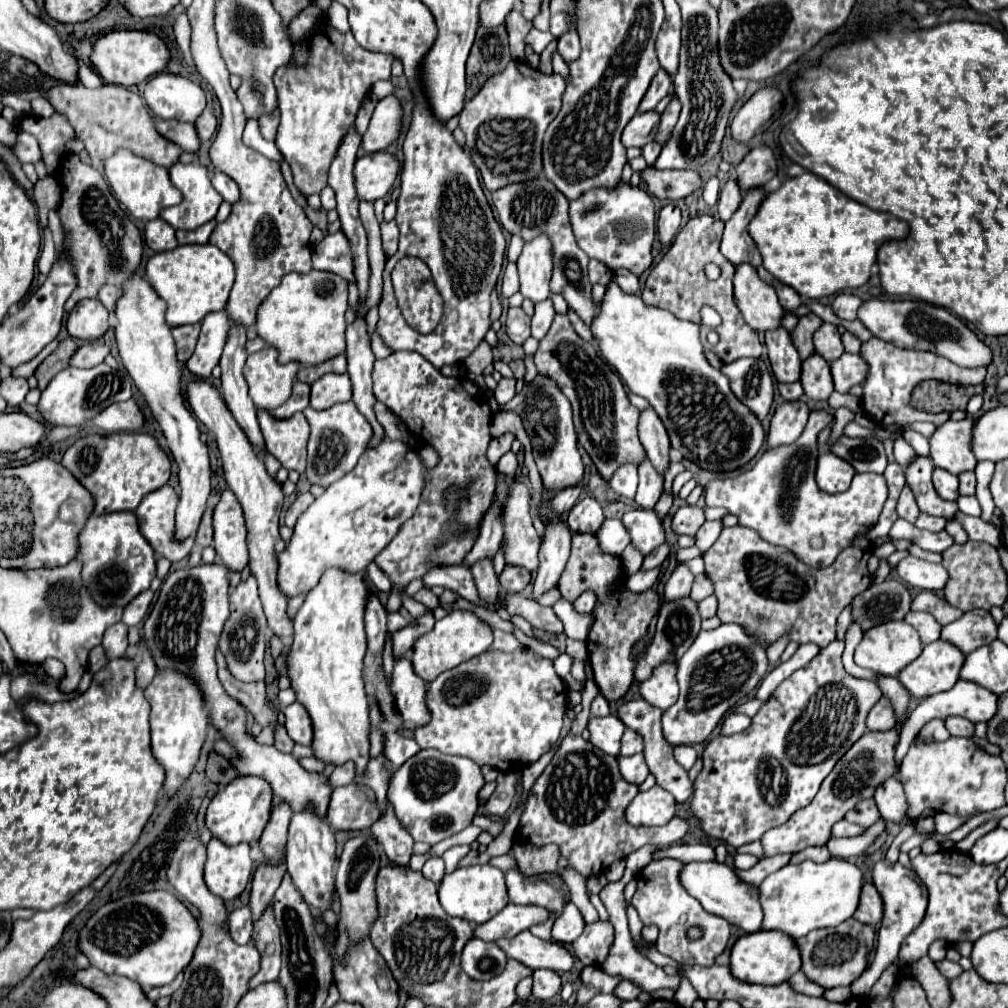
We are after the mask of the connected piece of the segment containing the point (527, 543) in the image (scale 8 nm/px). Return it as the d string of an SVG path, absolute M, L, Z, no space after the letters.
M512 484L502 520L506 540L506 564L524 566L526 570L534 572L538 568L540 536L530 518L530 492L524 484Z

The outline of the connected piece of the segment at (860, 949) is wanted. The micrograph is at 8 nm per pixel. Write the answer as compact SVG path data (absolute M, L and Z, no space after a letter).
M848 918L846 922L834 926L834 928L822 928L806 934L806 938L798 938L796 946L802 956L802 972L806 978L824 990L836 988L836 986L850 986L866 968L868 954L874 948L874 928L868 924L862 924L854 918Z

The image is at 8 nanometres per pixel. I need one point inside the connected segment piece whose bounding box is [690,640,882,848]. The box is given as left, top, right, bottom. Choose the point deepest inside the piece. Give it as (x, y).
(752, 781)

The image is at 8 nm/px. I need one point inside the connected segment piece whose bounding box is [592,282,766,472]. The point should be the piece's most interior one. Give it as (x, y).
(658, 356)

